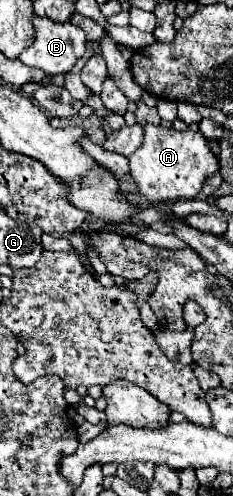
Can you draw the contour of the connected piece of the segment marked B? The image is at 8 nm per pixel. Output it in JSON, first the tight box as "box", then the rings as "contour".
{"box":[21,16,85,76],"contour":[[[33,16],[33,26],[35,26],[35,42],[23,50],[21,54],[21,62],[31,66],[31,68],[39,68],[39,70],[47,70],[49,76],[53,74],[67,74],[71,72],[71,68],[75,66],[75,62],[85,54],[85,32],[75,26],[75,24],[57,24],[57,22],[49,22],[47,18],[37,18]]]}

